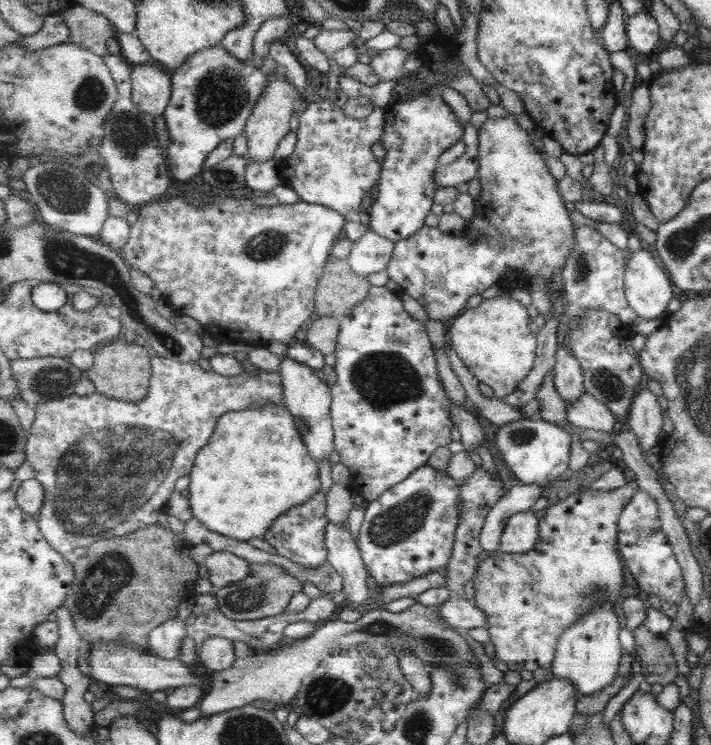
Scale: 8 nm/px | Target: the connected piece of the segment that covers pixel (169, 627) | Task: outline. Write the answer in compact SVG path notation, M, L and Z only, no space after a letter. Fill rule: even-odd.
M170 618L150 634L149 650L146 652L161 658L179 659L183 640L187 637L186 619Z

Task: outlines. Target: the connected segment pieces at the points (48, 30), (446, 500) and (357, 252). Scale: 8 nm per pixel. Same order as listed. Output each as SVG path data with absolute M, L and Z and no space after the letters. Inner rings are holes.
M58 13L46 17L43 28L31 36L22 36L20 45L26 51L34 51L59 43L65 43L70 35L68 26L59 19Z
M427 464L407 480L386 490L376 501L368 502L359 531L358 547L370 576L376 580L379 588L383 585L409 582L430 572L447 568L447 564L452 560L456 530L459 528L459 498L460 486L457 485L457 481L446 472L436 470Z
M369 229L359 240L355 241L348 261L352 269L360 275L381 272L388 268L394 256L396 242Z

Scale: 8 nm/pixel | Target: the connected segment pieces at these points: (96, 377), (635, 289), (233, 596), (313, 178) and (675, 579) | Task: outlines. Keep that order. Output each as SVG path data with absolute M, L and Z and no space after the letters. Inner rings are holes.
M120 338L93 352L95 366L87 370L85 375L93 382L97 393L109 398L125 400L125 402L139 402L148 397L153 368L152 358L147 354L146 345L131 344Z
M644 248L632 252L624 281L628 303L645 320L655 320L661 316L676 294L665 270Z
M251 563L251 567L252 576L214 590L219 600L219 610L235 620L259 620L286 613L292 596L303 590L303 583L279 565Z
M328 99L311 103L299 117L297 142L292 154L284 160L281 176L298 194L299 198L311 204L323 205L347 216L353 210L359 210L361 200L371 192L375 183L379 184L382 164L377 162L373 154L373 146L381 144L381 137L385 133L387 116L386 107L376 107L367 117L356 119L345 114L343 106L337 106Z
M639 491L620 516L619 549L628 570L634 577L636 584L648 595L655 594L661 601L681 602L684 590L684 577L676 551L668 539L668 534L662 527L660 519L660 504L649 493Z

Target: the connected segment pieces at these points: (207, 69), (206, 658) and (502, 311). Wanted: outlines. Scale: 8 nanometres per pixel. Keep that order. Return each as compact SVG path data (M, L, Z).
M223 44L200 50L190 56L183 66L172 75L172 97L164 112L171 144L166 148L168 164L172 178L189 182L195 176L202 176L208 156L223 141L233 140L245 133L248 118L252 116L257 101L261 100L264 90L268 88L268 74L265 68L255 66L251 62L243 62L235 54L231 54Z
M222 636L207 638L197 648L197 654L210 673L231 668L237 658L233 650L233 641Z
M508 294L483 299L477 308L466 309L451 321L449 329L450 345L457 350L473 375L481 383L488 384L499 400L514 394L534 368L538 340L531 332L527 305Z

